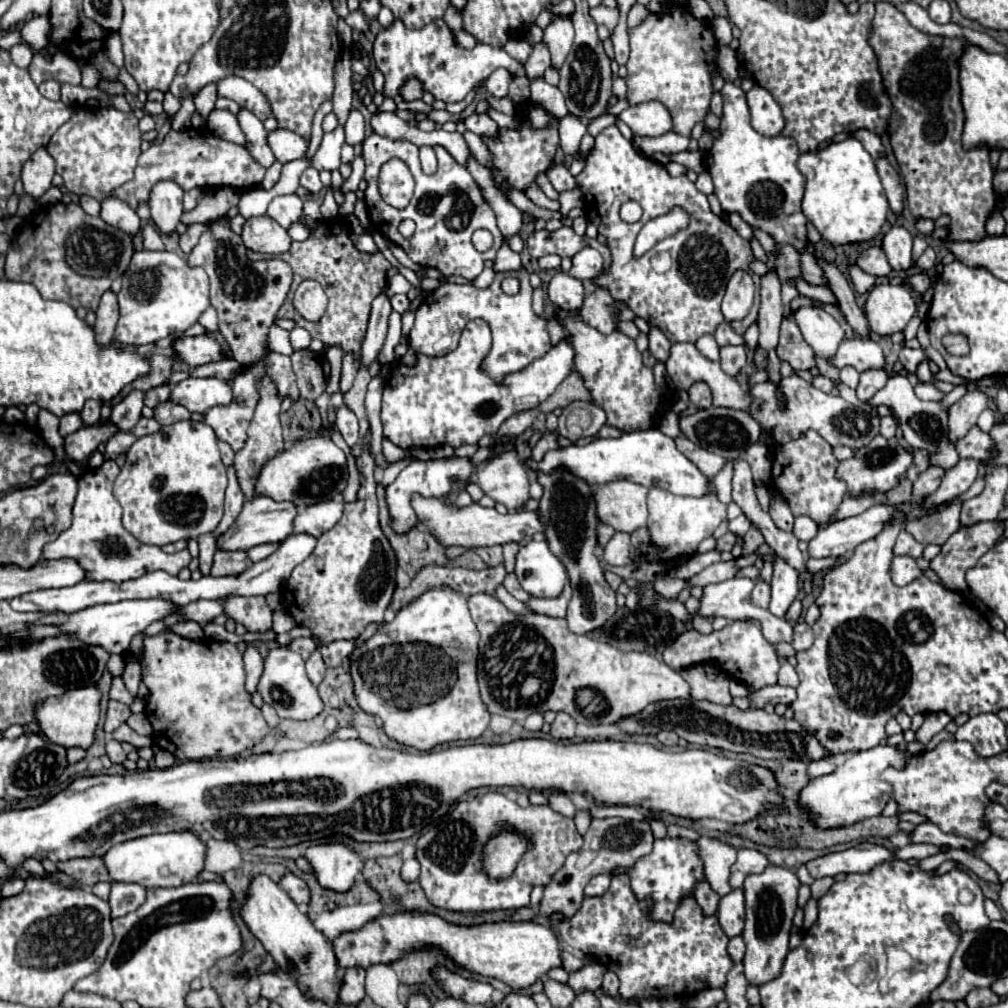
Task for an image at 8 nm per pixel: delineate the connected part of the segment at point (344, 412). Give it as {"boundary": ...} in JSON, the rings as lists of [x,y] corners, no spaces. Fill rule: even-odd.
{"boundary":[[[341,393],[331,395],[331,405],[333,405],[335,411],[337,411],[335,425],[337,425],[339,433],[343,435],[343,439],[347,441],[349,447],[355,445],[355,443],[359,441],[359,425],[357,425],[357,417],[355,417],[355,413],[345,405]]]}

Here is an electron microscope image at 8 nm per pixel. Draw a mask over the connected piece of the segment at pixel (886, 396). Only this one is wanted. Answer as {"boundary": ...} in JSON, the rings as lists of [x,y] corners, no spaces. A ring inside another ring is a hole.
{"boundary":[[[891,375],[889,383],[877,391],[869,401],[867,405],[875,407],[875,405],[889,405],[893,409],[893,413],[899,417],[901,421],[901,431],[903,431],[903,437],[905,441],[913,447],[913,449],[929,449],[931,453],[931,463],[933,465],[941,465],[943,469],[951,469],[957,461],[959,461],[959,455],[955,451],[955,445],[949,441],[947,433],[949,433],[949,427],[947,427],[947,409],[959,401],[963,395],[965,395],[965,387],[959,385],[955,387],[951,393],[947,393],[943,399],[939,401],[921,401],[917,399],[915,391],[913,391],[913,385],[911,381],[905,377],[905,375]]]}

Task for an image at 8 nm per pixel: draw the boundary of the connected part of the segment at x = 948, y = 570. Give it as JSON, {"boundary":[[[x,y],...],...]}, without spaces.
{"boundary":[[[983,521],[983,523],[975,523],[975,525],[961,527],[959,531],[955,531],[953,537],[949,537],[949,541],[941,547],[939,555],[931,561],[931,569],[941,579],[941,585],[947,587],[947,589],[951,589],[951,591],[969,595],[969,587],[967,587],[967,581],[965,581],[965,573],[969,569],[973,569],[977,565],[977,561],[989,549],[995,547],[995,543],[1003,537],[1003,533],[1005,533],[1005,521]]]}

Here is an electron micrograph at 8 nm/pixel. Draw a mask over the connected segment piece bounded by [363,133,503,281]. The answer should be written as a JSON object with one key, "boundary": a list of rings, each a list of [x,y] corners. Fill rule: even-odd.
{"boundary":[[[371,133],[365,141],[363,141],[363,157],[367,163],[367,171],[365,171],[365,179],[369,183],[367,191],[365,191],[365,203],[369,209],[369,221],[371,227],[381,233],[385,239],[397,243],[413,263],[421,265],[421,267],[435,267],[441,275],[461,275],[465,279],[473,279],[477,277],[477,273],[483,271],[483,263],[487,259],[495,259],[497,249],[503,243],[503,237],[497,229],[495,223],[495,213],[489,207],[489,203],[485,201],[479,185],[475,183],[475,179],[471,177],[471,173],[459,165],[443,147],[435,145],[433,147],[439,159],[439,169],[435,175],[425,175],[419,167],[419,149],[413,143],[403,143],[403,141],[389,141],[387,137],[381,137],[377,133]],[[391,157],[399,157],[403,161],[409,163],[409,169],[415,177],[415,195],[411,197],[411,203],[405,209],[395,209],[387,203],[381,203],[379,197],[379,189],[377,189],[377,175],[379,169],[385,161],[389,161]],[[403,219],[413,219],[417,229],[415,233],[405,239],[399,233],[399,223]],[[475,229],[487,229],[493,233],[495,243],[491,247],[491,251],[487,253],[479,253],[475,251],[473,243],[471,243],[471,235]]]}

